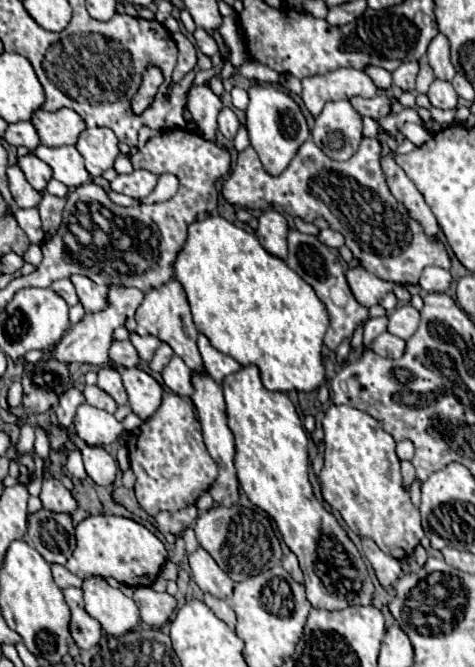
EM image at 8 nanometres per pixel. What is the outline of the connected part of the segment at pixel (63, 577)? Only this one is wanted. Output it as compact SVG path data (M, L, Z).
M52 565L52 577L54 577L54 583L60 587L60 589L66 589L66 587L80 587L82 585L82 579L78 579L76 575L72 575L66 567L62 565Z

